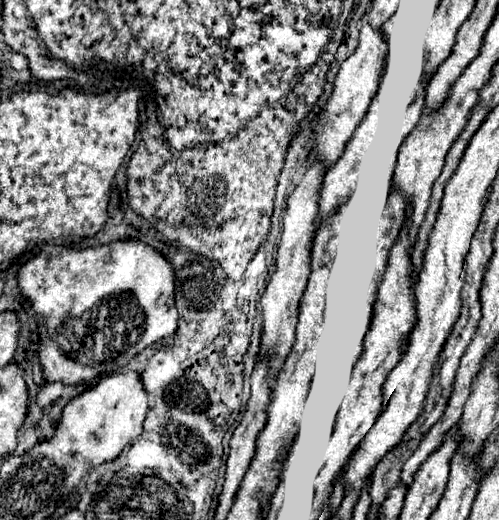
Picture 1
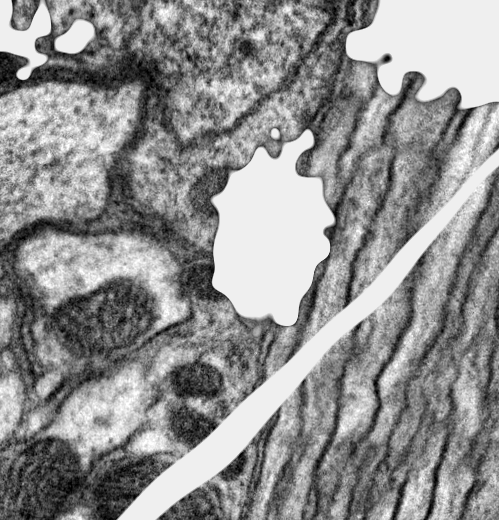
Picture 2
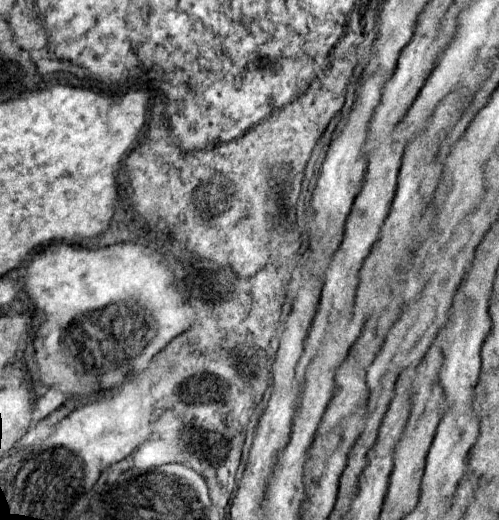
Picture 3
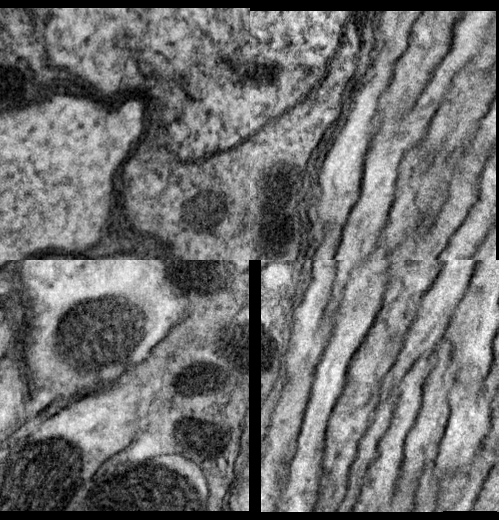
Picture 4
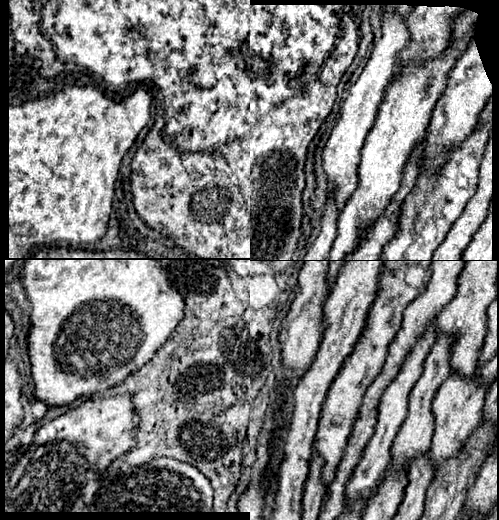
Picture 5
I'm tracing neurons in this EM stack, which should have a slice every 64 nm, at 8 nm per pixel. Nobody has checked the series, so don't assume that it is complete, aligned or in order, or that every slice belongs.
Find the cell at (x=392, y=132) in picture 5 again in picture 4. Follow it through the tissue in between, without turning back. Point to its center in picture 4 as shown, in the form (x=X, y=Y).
(x=361, y=236)

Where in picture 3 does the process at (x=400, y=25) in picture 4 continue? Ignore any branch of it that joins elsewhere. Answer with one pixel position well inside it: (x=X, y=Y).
(x=400, y=14)

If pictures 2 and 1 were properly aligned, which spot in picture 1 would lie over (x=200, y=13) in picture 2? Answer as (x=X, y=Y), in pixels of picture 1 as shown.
(x=191, y=31)

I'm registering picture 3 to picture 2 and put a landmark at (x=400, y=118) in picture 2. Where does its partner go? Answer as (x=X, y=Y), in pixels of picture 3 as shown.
(x=408, y=126)

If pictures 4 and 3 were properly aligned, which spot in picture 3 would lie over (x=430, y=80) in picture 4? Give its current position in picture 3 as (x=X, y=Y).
(x=434, y=70)

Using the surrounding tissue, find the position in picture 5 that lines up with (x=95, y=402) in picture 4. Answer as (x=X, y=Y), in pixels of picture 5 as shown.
(x=101, y=403)

